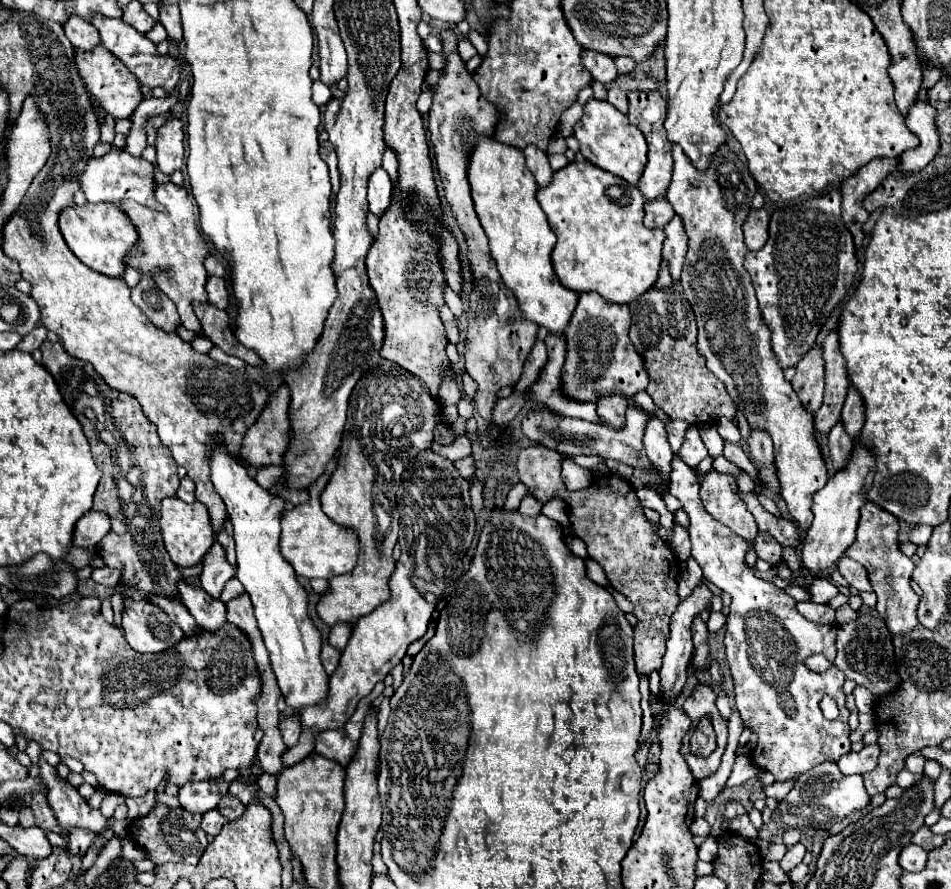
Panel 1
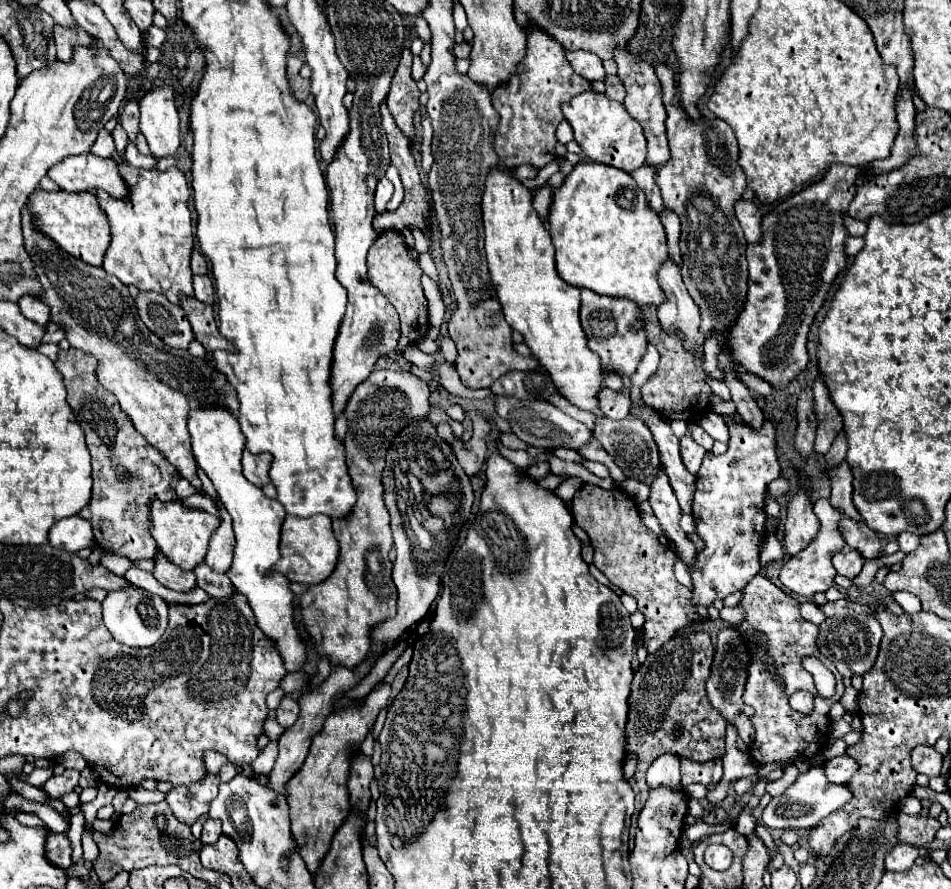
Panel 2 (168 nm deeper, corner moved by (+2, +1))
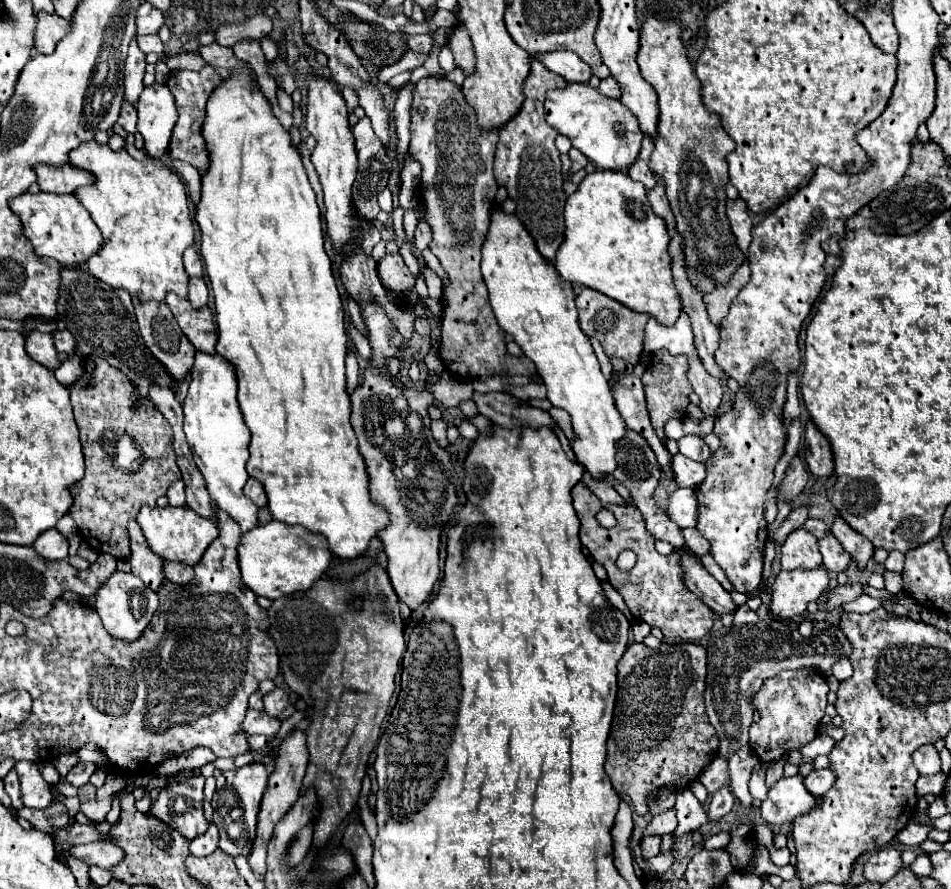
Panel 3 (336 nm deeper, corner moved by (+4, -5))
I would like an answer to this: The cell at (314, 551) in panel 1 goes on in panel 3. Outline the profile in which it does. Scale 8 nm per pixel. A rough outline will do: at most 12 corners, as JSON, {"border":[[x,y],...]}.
{"border":[[275,520],[237,548],[243,584],[277,600],[309,590],[333,556]]}

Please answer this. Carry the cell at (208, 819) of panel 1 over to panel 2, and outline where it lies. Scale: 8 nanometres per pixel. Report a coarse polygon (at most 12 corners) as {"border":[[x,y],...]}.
{"border":[[207,818],[201,842],[213,844],[221,836],[221,822]]}

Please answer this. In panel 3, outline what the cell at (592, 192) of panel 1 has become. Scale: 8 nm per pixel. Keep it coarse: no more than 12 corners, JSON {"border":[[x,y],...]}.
{"border":[[587,174],[555,270],[671,326],[669,232],[645,186]]}

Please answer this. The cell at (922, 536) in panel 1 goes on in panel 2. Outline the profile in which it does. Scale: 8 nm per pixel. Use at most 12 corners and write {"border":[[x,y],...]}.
{"border":[[901,532],[897,540],[905,554],[917,550],[919,536]]}

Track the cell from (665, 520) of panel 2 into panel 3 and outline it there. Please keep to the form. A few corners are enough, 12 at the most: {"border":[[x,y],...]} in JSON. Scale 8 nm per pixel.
{"border":[[679,552],[685,584],[713,612],[737,610],[731,594],[691,552]]}

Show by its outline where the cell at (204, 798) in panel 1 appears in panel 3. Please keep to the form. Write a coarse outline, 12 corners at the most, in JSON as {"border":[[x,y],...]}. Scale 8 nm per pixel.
{"border":[[201,774],[169,782],[147,814],[187,840],[209,826]]}

